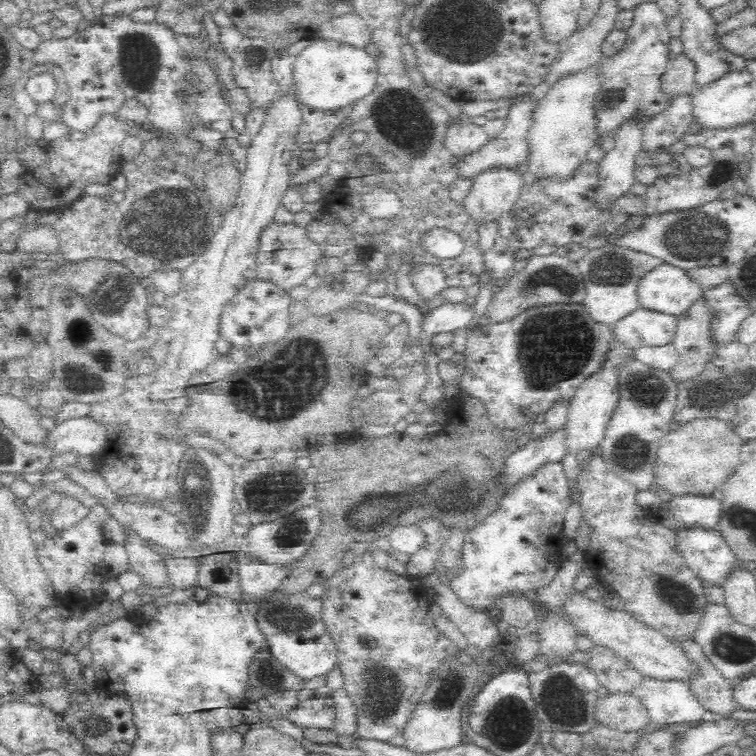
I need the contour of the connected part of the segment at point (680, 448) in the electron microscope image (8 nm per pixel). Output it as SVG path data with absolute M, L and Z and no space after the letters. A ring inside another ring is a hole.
M694 420L694 424L686 424L676 432L670 432L662 440L662 448L658 450L656 484L664 488L672 498L682 494L710 496L722 482L734 472L738 466L738 448L742 446L740 438L728 430L728 426L718 424L718 420Z

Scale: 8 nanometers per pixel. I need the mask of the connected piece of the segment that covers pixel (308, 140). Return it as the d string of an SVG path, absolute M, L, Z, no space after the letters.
M301 105L303 110L303 124L296 139L297 148L313 150L320 141L330 140L332 132L344 122L342 112L320 112Z

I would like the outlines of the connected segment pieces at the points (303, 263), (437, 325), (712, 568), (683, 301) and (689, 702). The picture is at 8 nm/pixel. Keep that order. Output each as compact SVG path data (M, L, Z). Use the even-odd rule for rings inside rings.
M272 223L262 234L260 246L257 252L256 279L273 284L283 294L289 294L292 288L302 286L304 280L314 276L314 266L318 258L322 257L322 251L318 250L304 238L304 228L296 224Z
M466 302L448 303L440 306L431 307L426 314L423 315L420 330L422 334L431 338L436 334L448 334L474 321L476 317L471 314L469 305Z
M715 529L675 530L674 546L691 571L712 584L718 585L737 561L730 545Z
M665 263L646 273L637 282L635 293L640 307L674 317L702 294L683 268Z
M643 677L643 679L635 686L631 692L647 710L647 714L651 722L658 722L658 725L666 724L666 722L676 722L683 724L689 722L695 724L702 721L705 714L705 708L700 704L694 693L690 690L685 680L662 680Z

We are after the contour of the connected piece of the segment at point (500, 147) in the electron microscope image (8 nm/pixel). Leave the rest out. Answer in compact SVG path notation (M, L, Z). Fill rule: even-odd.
M525 98L510 107L510 114L505 119L505 128L494 139L489 139L484 146L465 155L453 154L449 156L449 163L454 172L462 180L476 178L488 170L522 170L525 154L527 153L527 142L525 141L529 127L532 124L532 114L535 106L530 98Z

